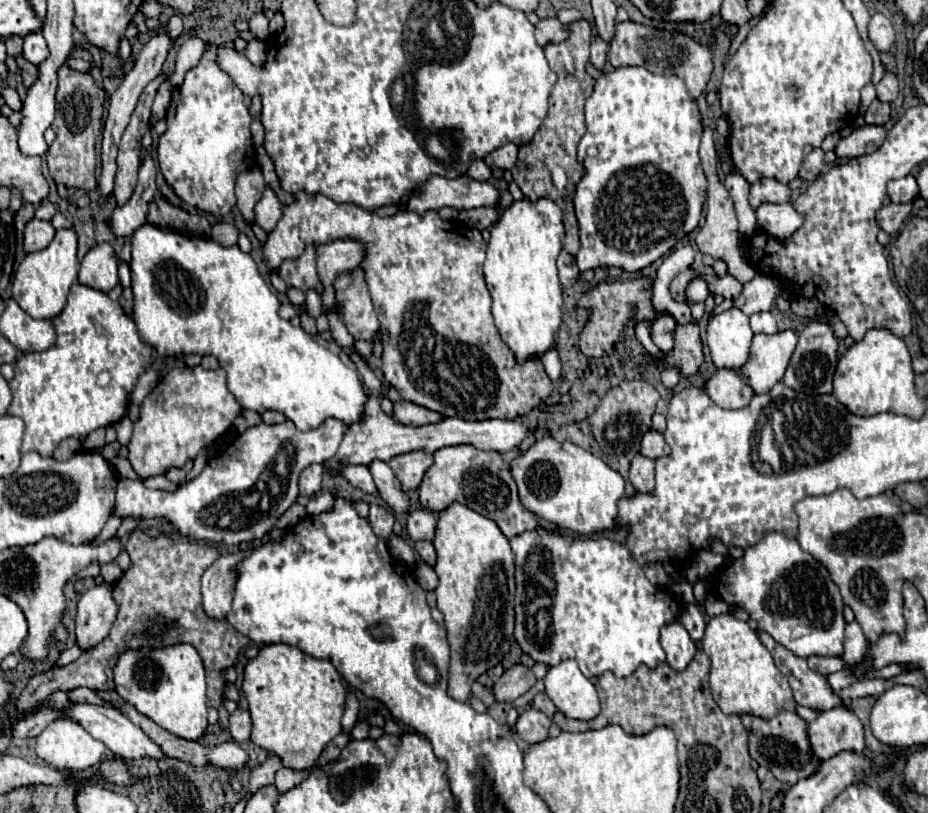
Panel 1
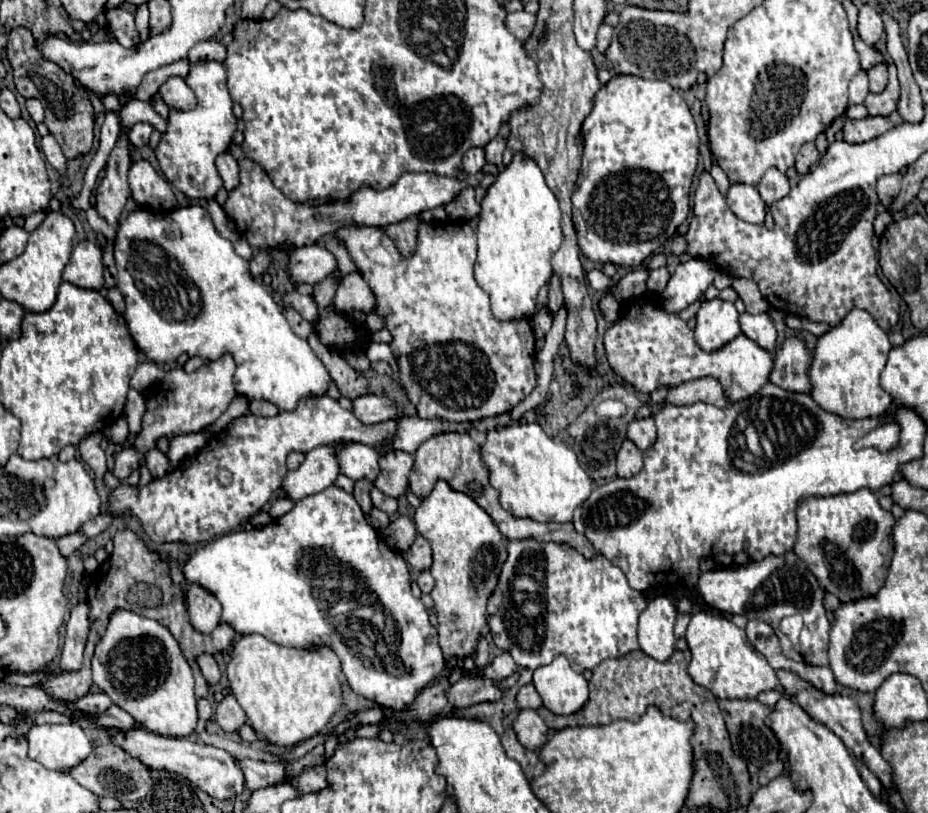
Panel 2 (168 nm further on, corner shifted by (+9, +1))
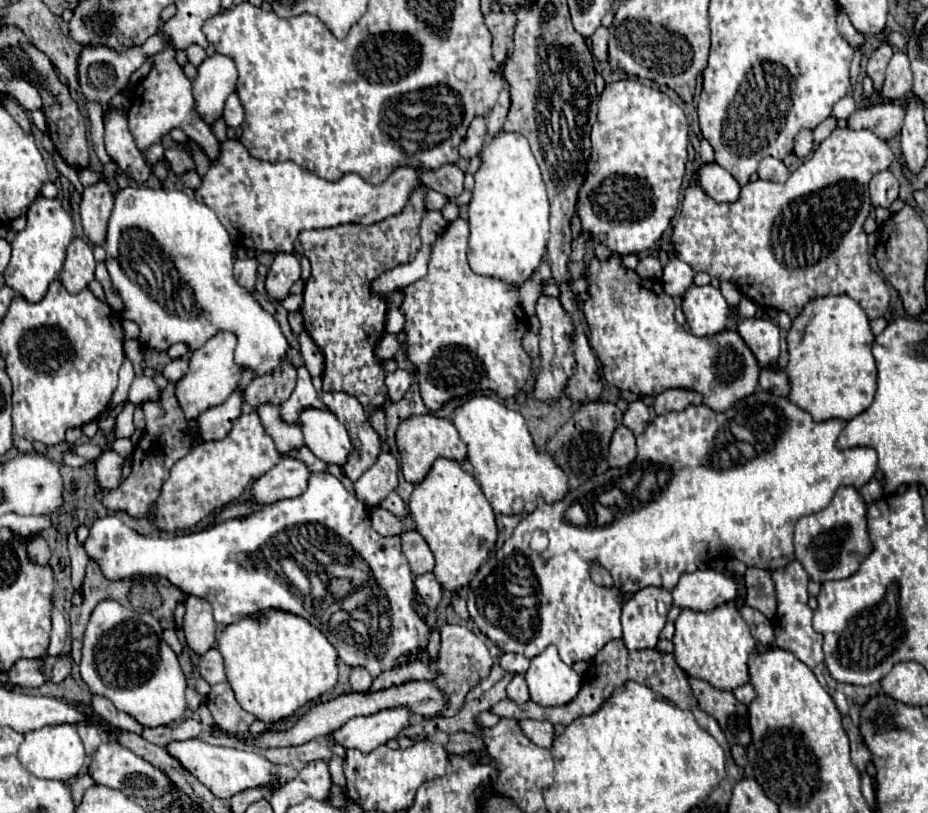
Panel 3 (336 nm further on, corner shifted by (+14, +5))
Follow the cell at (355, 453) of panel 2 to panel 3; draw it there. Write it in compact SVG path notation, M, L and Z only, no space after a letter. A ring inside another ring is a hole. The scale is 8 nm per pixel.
M302 408L300 428L302 428L302 434L304 434L304 444L316 454L316 458L320 458L324 462L334 462L338 466L346 464L346 456L350 456L350 448L352 448L350 436L332 412L322 410L322 408Z

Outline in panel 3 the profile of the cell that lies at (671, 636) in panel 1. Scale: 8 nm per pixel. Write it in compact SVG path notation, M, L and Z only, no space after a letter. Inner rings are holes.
M644 588L622 606L622 642L628 650L654 648L666 614L672 606L672 594L664 588Z

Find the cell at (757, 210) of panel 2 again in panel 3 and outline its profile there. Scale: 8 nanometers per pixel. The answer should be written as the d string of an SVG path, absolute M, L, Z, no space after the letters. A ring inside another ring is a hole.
M716 162L700 164L700 168L690 176L690 186L700 186L716 202L738 200L740 192L740 184Z

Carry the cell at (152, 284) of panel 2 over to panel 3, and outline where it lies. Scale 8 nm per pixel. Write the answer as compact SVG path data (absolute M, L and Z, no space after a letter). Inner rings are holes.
M126 186L122 188L116 196L114 196L114 210L112 210L112 216L110 216L110 222L108 222L108 236L106 236L106 244L104 244L104 250L106 250L106 268L108 268L108 274L112 278L112 288L114 292L122 298L124 302L124 318L126 320L132 320L140 326L140 344L142 346L148 346L148 348L156 348L156 350L168 350L172 344L176 342L184 342L190 346L190 350L196 350L200 348L206 340L210 340L218 330L228 330L228 332L234 332L238 336L238 348L236 348L236 364L242 366L242 368L250 368L254 370L258 376L266 374L266 372L272 372L274 368L278 368L278 364L286 358L286 350L288 350L288 342L278 326L278 322L272 318L272 314L268 314L254 298L248 290L244 290L242 286L238 286L238 282L234 280L232 276L232 264L234 264L234 256L232 256L232 242L228 238L228 232L226 228L220 224L218 216L214 214L214 210L210 210L206 204L202 202L196 202L194 198L188 198L184 192L180 190L164 190L164 188L158 188L158 190L152 190L148 186Z

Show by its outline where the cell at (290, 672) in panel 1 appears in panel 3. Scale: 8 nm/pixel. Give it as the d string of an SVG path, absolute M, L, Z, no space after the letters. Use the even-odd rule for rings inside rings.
M268 610L266 620L262 622L246 616L234 624L228 624L218 636L218 650L224 656L226 678L236 694L238 704L262 722L278 722L282 718L292 716L306 702L332 690L338 678L336 648L308 620L284 610Z

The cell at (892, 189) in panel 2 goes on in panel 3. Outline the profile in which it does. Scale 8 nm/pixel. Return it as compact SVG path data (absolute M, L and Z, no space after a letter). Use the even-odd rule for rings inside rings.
M890 170L878 172L870 180L870 200L872 200L872 206L890 208L890 204L896 198L898 198L898 180L894 178L894 174Z

